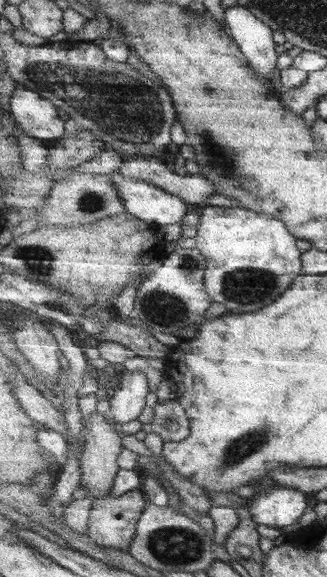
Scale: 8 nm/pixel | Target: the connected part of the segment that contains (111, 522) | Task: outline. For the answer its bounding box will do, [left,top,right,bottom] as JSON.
[86,489,148,552]

